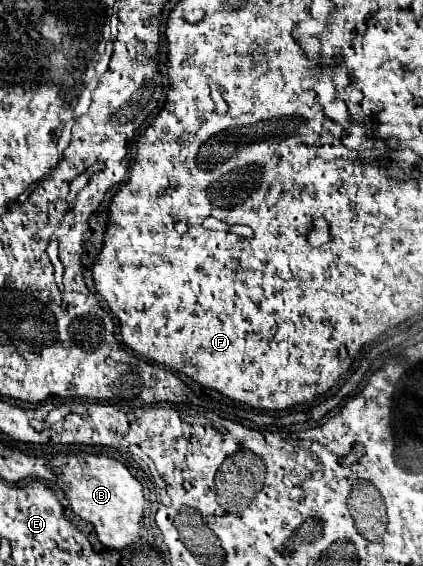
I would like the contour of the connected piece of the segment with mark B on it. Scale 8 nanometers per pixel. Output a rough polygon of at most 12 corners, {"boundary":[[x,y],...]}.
{"boundary":[[54,456],[58,487],[104,546],[138,538],[142,484],[122,462]]}

